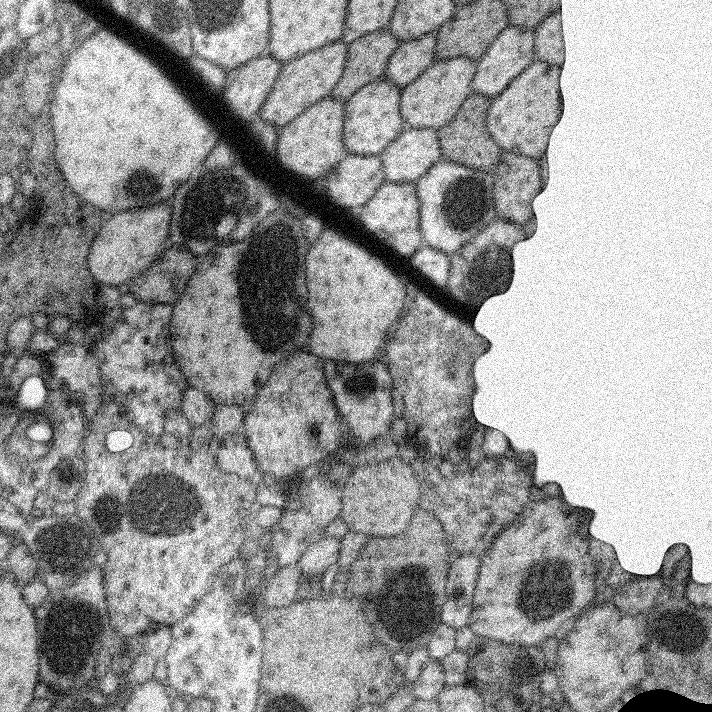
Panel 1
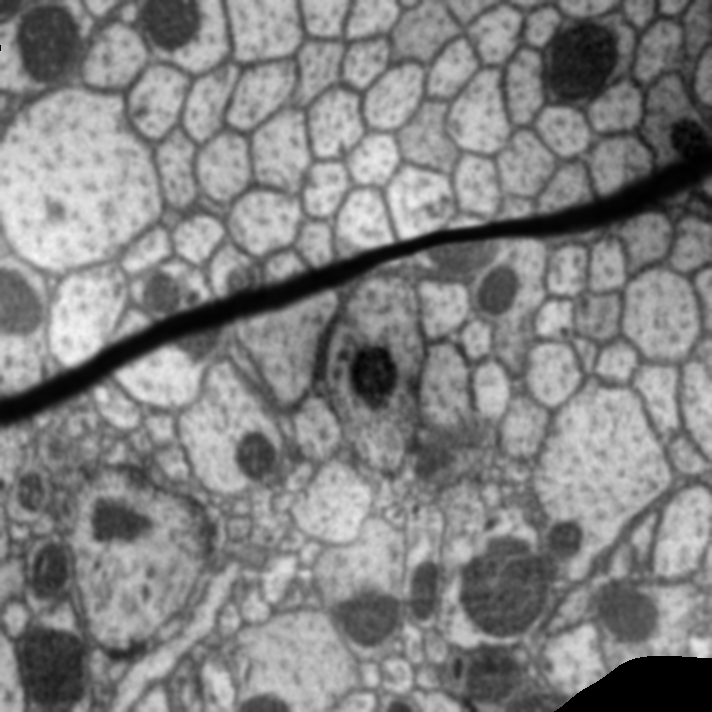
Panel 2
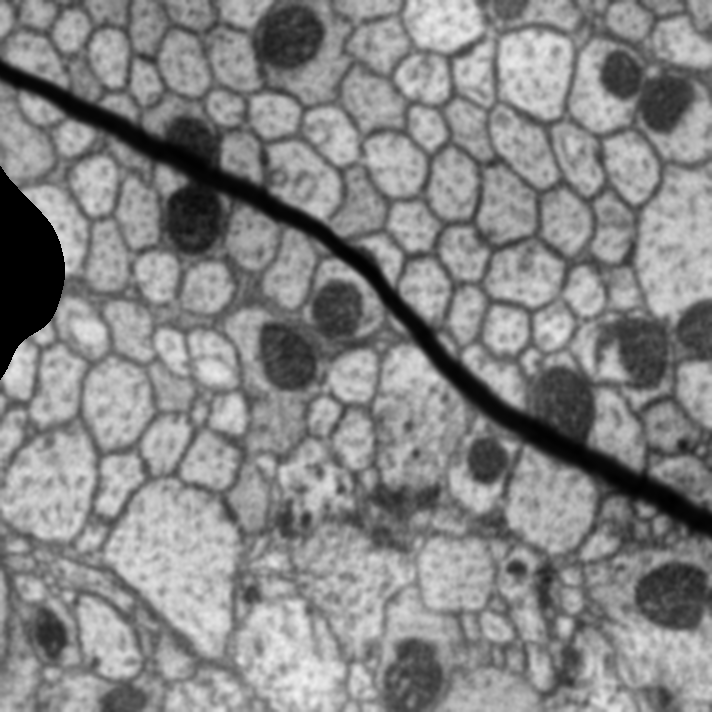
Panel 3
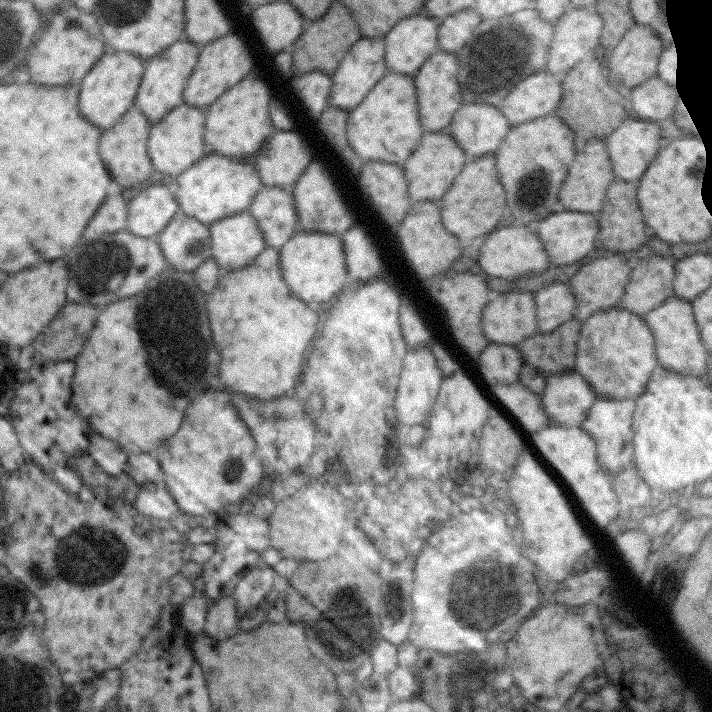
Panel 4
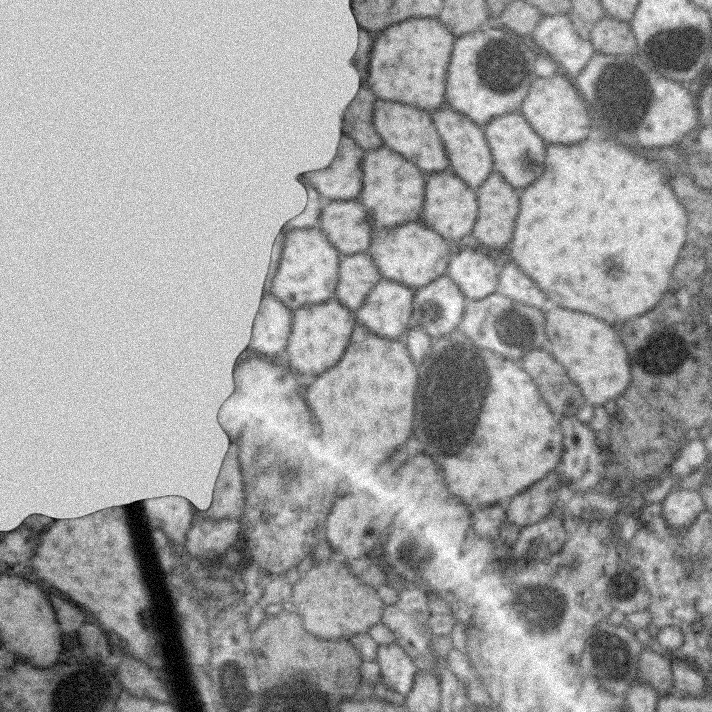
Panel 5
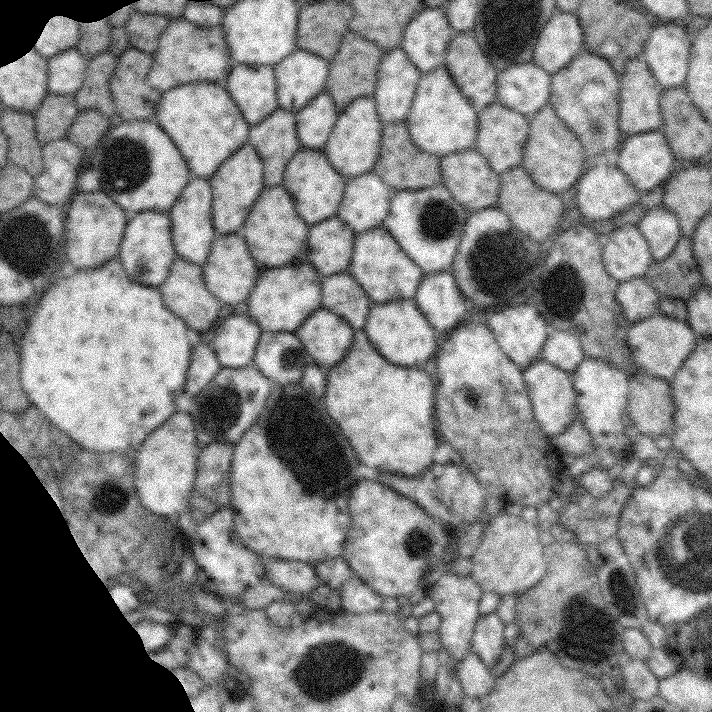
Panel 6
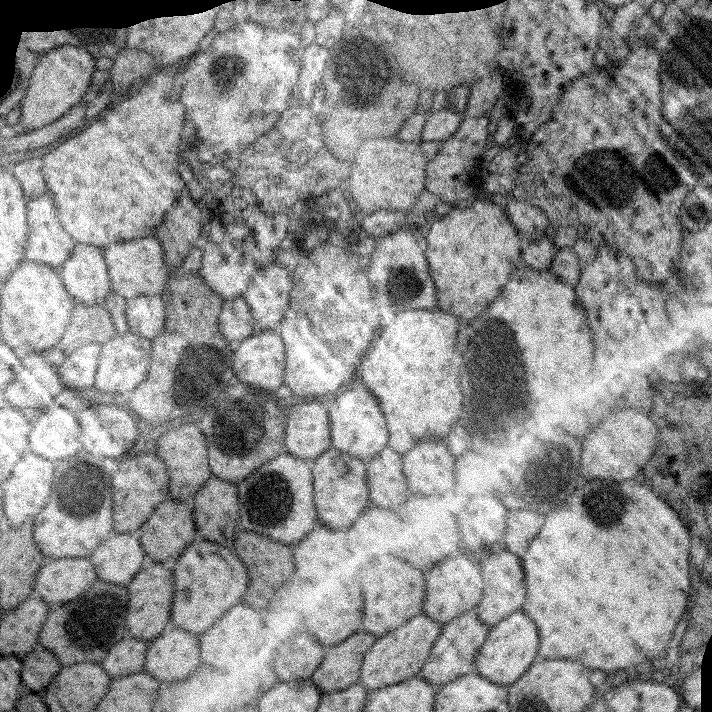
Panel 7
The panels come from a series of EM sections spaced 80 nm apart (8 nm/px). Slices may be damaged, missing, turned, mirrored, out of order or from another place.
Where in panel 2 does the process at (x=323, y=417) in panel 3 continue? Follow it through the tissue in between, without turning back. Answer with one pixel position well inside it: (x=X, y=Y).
(x=474, y=342)

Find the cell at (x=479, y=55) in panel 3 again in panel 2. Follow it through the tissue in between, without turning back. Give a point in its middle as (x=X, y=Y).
(x=322, y=6)

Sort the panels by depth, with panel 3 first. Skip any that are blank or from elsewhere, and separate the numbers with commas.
3, 7, 1, 4, 6, 5, 2

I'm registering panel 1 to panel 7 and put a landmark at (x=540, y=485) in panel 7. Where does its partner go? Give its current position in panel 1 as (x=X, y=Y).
(x=207, y=195)

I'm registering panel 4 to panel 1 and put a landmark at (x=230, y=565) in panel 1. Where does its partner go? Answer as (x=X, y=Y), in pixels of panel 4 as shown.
(x=163, y=605)

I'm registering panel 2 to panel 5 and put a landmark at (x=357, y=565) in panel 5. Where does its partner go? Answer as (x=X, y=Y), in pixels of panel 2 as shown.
(x=311, y=468)

